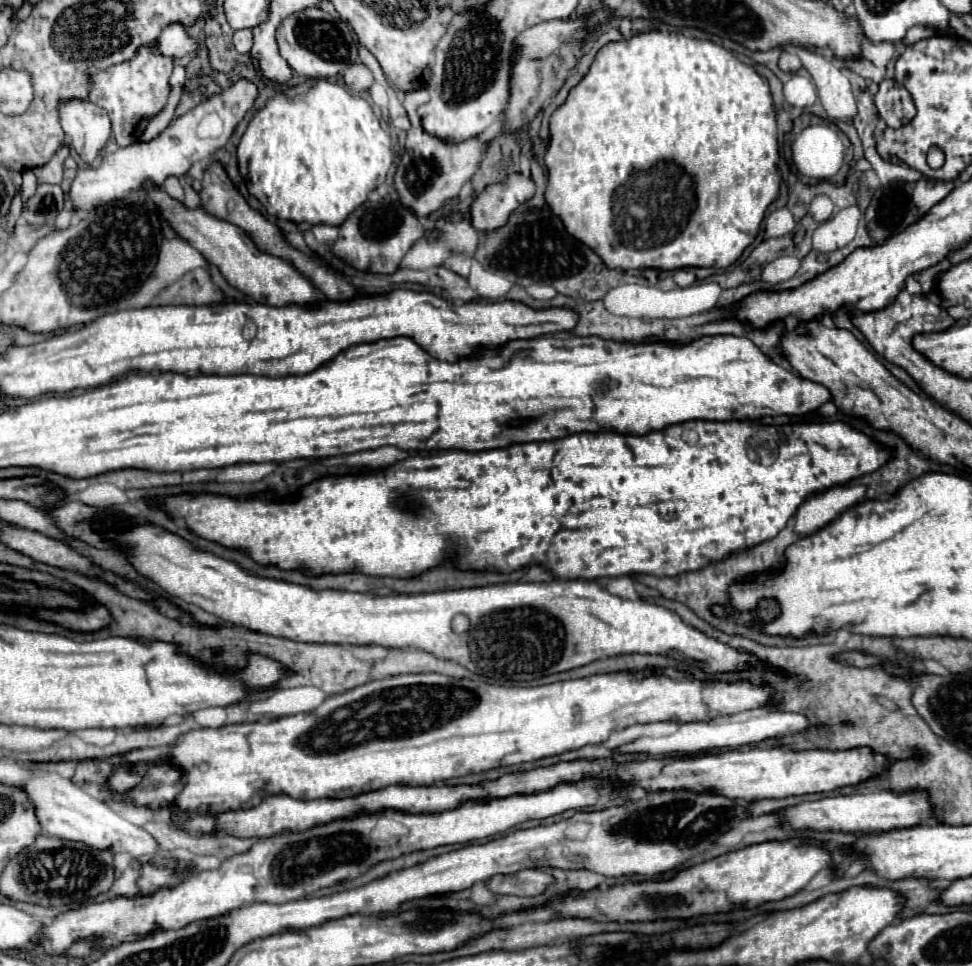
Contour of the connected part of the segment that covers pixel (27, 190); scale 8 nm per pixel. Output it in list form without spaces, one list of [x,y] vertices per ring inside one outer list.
[[[25,170],[25,172],[23,172],[23,186],[21,186],[21,196],[23,196],[23,200],[31,198],[31,196],[35,194],[35,190],[37,190],[35,174],[33,174],[31,170]]]

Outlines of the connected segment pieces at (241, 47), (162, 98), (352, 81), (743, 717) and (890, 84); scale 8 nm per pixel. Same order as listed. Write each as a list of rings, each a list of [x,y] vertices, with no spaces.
[[[237,30],[233,34],[233,46],[239,54],[247,54],[251,52],[251,46],[253,46],[253,34],[251,30]]]
[[[155,44],[139,48],[131,62],[111,66],[107,70],[89,70],[95,78],[89,92],[89,100],[101,106],[113,124],[113,136],[119,146],[129,146],[129,138],[141,136],[149,118],[159,114],[167,104],[169,76],[173,72],[173,58],[155,52]]]
[[[353,64],[347,72],[345,72],[345,86],[351,90],[351,92],[365,92],[371,82],[373,82],[373,74],[367,66],[363,64]]]
[[[754,710],[725,716],[725,724],[705,724],[705,722],[689,722],[681,724],[681,728],[671,736],[661,738],[637,738],[633,742],[627,742],[617,748],[617,752],[645,752],[651,756],[659,754],[671,754],[671,752],[683,752],[683,754],[695,754],[701,750],[713,750],[713,748],[739,748],[743,744],[757,744],[765,738],[775,736],[791,736],[797,732],[803,732],[809,728],[809,722],[801,714],[793,712],[781,712],[781,710]]]
[[[883,80],[879,84],[879,92],[875,94],[875,106],[889,128],[901,128],[915,116],[911,94],[895,80]]]

